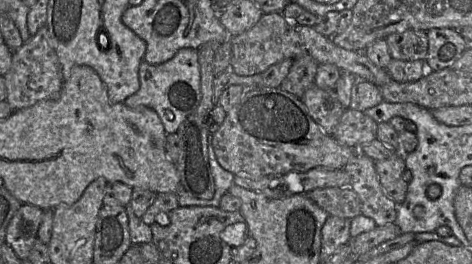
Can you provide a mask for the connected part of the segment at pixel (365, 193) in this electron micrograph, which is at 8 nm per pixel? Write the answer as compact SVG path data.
M357 152L343 170L350 177L350 187L359 197L361 215L373 219L378 227L394 223L398 204L382 189L375 161Z

